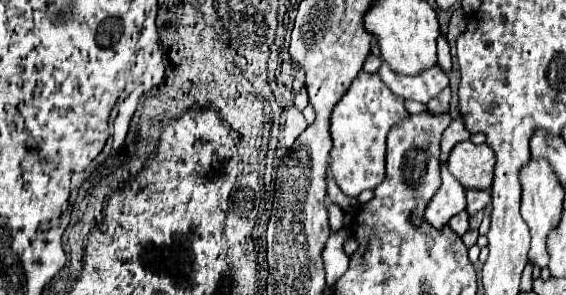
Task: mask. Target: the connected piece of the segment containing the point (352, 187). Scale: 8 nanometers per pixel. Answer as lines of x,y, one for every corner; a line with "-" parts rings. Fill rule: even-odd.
360,73
346,95
332,111
330,133
334,149
330,153
330,169
338,187
348,197
358,197
366,189
374,189
384,179
386,171
386,137
392,127
408,119
410,113
404,107
404,99
394,95
376,73

